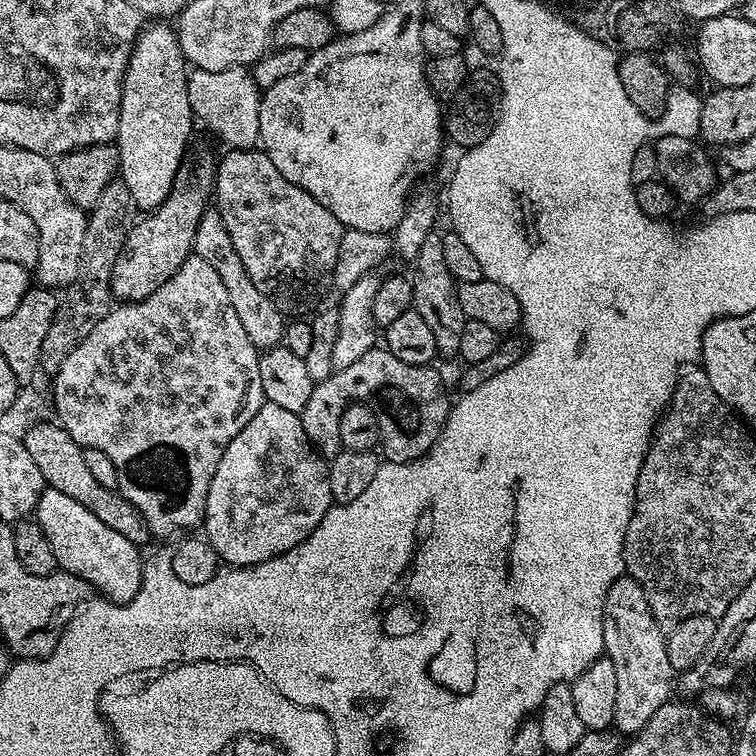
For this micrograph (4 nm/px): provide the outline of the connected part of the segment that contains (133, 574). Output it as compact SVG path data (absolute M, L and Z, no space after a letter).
M45 487L34 509L34 519L42 526L50 546L54 549L57 565L71 576L82 578L101 597L113 604L129 604L138 594L144 577L141 549L130 538L122 538L118 530L110 530L106 522L98 522L86 506L78 506L74 498L58 494L58 490Z

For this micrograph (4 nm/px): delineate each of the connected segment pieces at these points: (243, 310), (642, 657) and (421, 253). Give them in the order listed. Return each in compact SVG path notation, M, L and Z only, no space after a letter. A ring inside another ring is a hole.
M209 210L202 214L202 218L196 227L196 237L192 243L195 255L200 256L214 270L218 270L218 276L222 278L226 292L230 294L230 300L234 302L234 310L238 310L238 318L242 326L246 326L246 334L250 334L250 340L254 342L257 350L269 350L277 347L283 341L286 316L276 307L262 290L254 284L250 274L246 274L246 266L242 264L242 258L238 256L238 250L234 248L234 242L228 233L228 226L224 224L219 211Z
M625 574L616 580L606 594L604 603L604 650L614 662L618 677L618 706L614 710L614 728L617 733L639 734L642 726L654 718L658 706L669 703L674 673L670 658L666 658L666 636L657 624L644 591L638 582Z
M432 231L422 242L414 261L416 273L411 273L410 279L414 286L414 307L418 314L422 314L424 321L430 325L434 333L434 346L441 357L453 356L458 353L458 346L462 342L462 330L466 326L468 317L462 310L462 302L458 302L458 290L454 274L446 266L443 254L442 236L439 231Z

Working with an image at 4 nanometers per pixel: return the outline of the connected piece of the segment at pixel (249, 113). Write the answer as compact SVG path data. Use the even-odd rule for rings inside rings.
M247 65L227 67L222 71L195 69L188 80L188 97L195 117L228 144L229 149L248 149L260 141L262 89Z

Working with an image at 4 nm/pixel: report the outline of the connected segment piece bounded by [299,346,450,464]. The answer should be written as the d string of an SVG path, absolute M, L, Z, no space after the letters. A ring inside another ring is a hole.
M383 346L371 348L358 362L333 371L330 378L315 385L310 400L299 413L308 441L319 455L337 456L342 451L338 434L342 414L350 404L365 404L378 418L383 455L391 463L409 464L427 456L433 442L440 437L450 407L444 384L434 369L427 364L402 362L402 358L394 358Z

